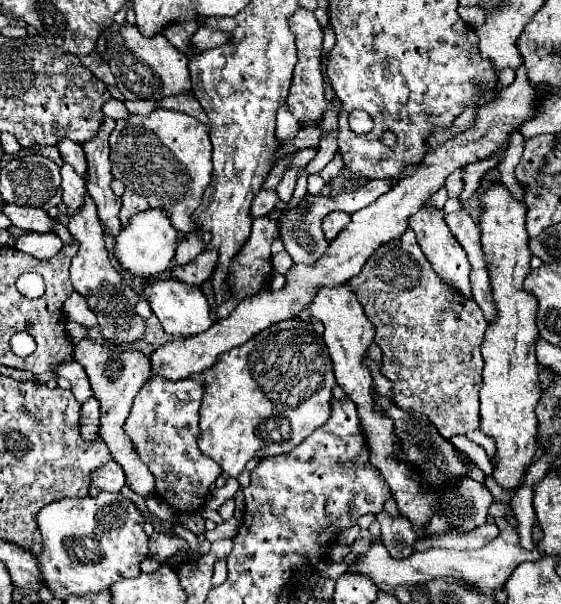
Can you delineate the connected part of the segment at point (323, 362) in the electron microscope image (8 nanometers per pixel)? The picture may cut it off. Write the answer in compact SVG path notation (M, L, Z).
M308 320L278 322L250 338L246 344L220 354L216 364L204 372L204 380L206 392L200 408L198 448L220 464L222 472L234 478L254 456L284 454L320 428L328 420L332 388L336 384L328 348L324 348L322 336L314 332Z

